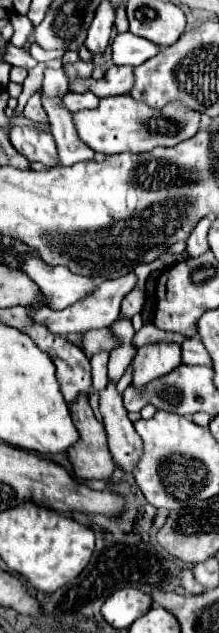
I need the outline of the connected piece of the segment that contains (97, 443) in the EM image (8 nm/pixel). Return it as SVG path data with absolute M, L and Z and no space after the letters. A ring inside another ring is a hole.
M79 397L71 407L73 423L79 431L79 441L69 449L69 461L77 479L111 479L115 471L113 457L107 447L107 433L99 423L85 397Z

